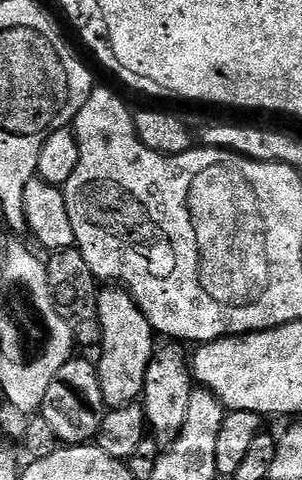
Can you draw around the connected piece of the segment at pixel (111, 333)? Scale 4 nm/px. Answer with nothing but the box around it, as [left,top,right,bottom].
[96,288,156,407]

